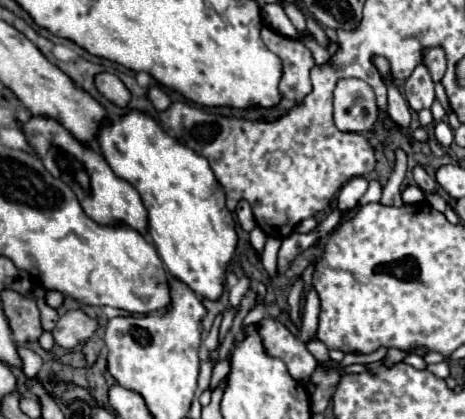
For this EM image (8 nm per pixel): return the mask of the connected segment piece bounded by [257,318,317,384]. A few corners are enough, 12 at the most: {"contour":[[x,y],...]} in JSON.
{"contour":[[263,318],[257,332],[269,356],[307,384],[317,360],[281,322]]}

